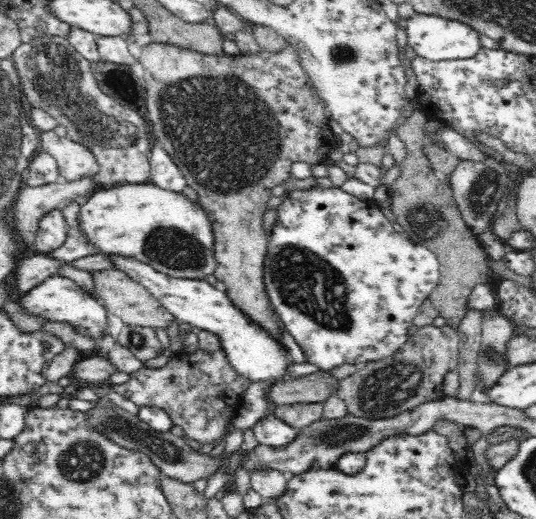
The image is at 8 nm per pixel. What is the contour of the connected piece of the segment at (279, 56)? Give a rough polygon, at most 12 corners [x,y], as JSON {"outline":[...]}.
{"outline":[[294,45],[142,47],[145,117],[215,278],[285,352],[271,190],[336,143]]}

